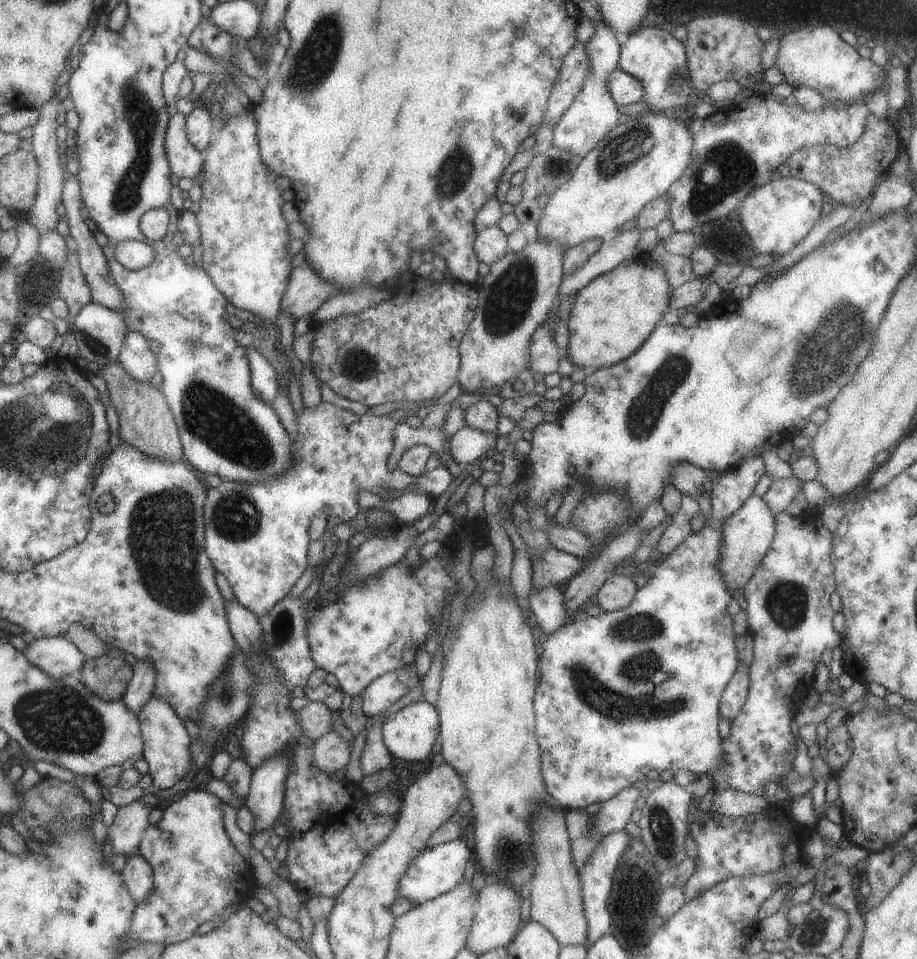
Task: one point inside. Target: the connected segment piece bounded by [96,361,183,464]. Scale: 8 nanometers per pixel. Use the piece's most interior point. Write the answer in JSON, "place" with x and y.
{"place":[145,423]}

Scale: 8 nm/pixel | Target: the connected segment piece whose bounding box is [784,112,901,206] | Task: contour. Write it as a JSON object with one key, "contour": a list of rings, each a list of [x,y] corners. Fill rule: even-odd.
{"contour":[[[869,112],[866,126],[857,141],[844,147],[817,143],[794,150],[784,162],[788,166],[788,176],[815,185],[827,200],[835,205],[855,206],[871,195],[877,178],[885,174],[890,164],[897,158],[900,139],[891,123],[878,120]]]}

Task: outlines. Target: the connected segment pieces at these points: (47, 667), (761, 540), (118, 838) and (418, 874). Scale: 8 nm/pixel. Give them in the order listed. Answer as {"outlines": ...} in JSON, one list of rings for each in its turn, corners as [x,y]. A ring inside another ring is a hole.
{"outlines":[[[[63,636],[42,637],[27,643],[23,650],[27,660],[49,674],[51,678],[63,678],[78,672],[83,662],[83,654]]],[[[749,495],[737,511],[722,524],[718,568],[726,587],[732,594],[740,592],[769,548],[774,527],[774,516],[761,497]]],[[[139,800],[117,808],[113,823],[108,826],[112,856],[121,854],[127,857],[135,852],[144,831],[150,828],[148,816],[151,810],[152,808],[141,804]]],[[[457,838],[451,842],[437,844],[437,846],[424,847],[418,854],[413,856],[413,860],[407,864],[405,872],[397,880],[397,896],[409,900],[415,906],[435,899],[445,892],[449,892],[457,882],[463,877],[463,872],[467,862],[472,859],[472,855],[465,844],[465,840]]]]}

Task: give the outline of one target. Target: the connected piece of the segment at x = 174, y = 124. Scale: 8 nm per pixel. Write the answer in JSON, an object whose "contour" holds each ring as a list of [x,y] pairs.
{"contour":[[[174,113],[168,116],[164,130],[163,148],[169,165],[169,172],[177,178],[193,178],[201,171],[202,151],[195,150],[186,137],[185,115]]]}

